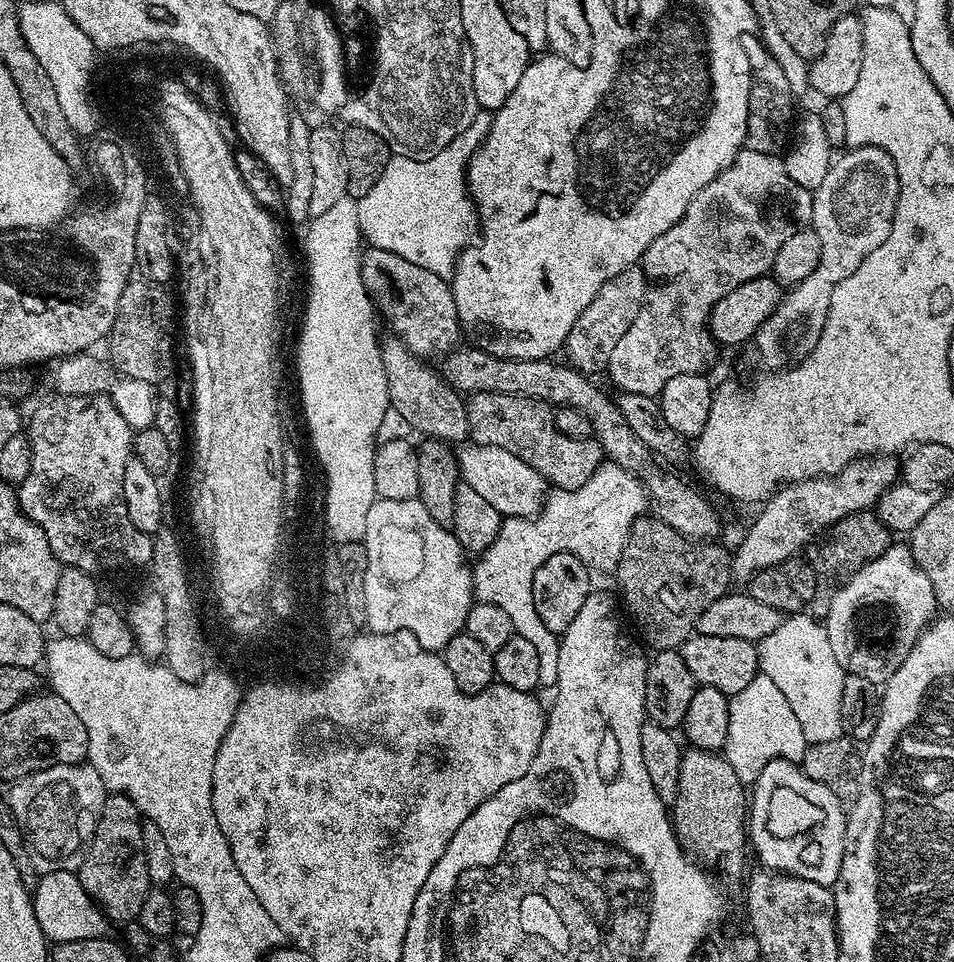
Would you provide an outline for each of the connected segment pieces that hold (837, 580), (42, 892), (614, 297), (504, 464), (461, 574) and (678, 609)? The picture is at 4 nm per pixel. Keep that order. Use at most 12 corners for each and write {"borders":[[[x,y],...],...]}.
{"borders":[[[872,510],[834,522],[806,552],[811,615],[827,616],[842,581],[888,549]],[[76,872],[37,879],[31,897],[51,943],[103,940],[113,923]],[[643,267],[614,274],[578,314],[567,363],[603,373],[649,291]],[[461,443],[459,479],[501,517],[535,517],[547,481],[498,446]],[[420,499],[366,514],[364,619],[439,653],[472,568]],[[655,514],[614,579],[652,650],[676,650],[733,583],[732,552]]]}

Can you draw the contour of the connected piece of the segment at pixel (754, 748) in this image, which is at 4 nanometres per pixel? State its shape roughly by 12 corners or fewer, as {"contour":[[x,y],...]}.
{"contour":[[773,678],[730,697],[722,755],[745,786],[799,762],[801,723]]}

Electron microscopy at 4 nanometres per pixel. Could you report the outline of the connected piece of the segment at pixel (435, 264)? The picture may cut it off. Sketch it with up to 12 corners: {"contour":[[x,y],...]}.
{"contour":[[491,111],[429,160],[389,155],[361,237],[451,277],[478,232],[470,158]]}

